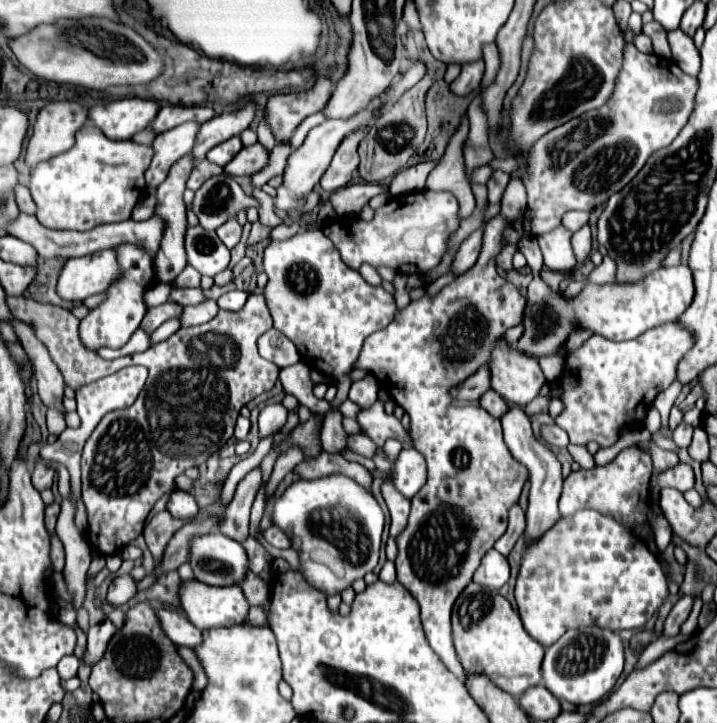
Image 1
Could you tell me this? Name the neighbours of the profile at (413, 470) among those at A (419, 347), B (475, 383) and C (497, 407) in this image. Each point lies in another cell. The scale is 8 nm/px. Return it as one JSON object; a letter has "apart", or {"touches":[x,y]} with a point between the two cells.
{"A":{"touches":[426,469]},"B":"apart","C":"apart"}

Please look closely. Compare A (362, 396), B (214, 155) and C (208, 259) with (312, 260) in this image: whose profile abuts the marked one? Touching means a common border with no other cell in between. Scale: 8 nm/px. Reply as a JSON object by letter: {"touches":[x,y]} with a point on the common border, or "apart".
{"A":{"touches":[349,389]},"B":"apart","C":"apart"}

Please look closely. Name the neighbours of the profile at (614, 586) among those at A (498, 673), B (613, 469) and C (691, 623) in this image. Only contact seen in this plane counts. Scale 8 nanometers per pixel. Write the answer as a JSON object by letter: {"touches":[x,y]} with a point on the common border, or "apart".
{"A":{"touches":[527,632]},"B":{"touches":[601,514]},"C":"apart"}

